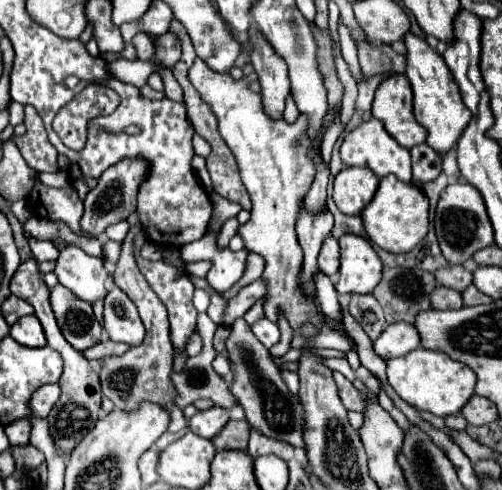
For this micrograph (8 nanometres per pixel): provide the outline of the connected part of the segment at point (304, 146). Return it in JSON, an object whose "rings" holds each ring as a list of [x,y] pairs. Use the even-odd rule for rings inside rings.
{"rings":[[[197,59],[191,67],[189,79],[199,91],[201,99],[209,103],[217,115],[219,133],[233,151],[241,181],[251,195],[251,219],[239,227],[239,235],[249,251],[259,253],[265,259],[265,269],[261,275],[261,279],[267,283],[263,297],[265,317],[277,323],[279,315],[283,315],[293,331],[299,331],[303,323],[317,323],[323,317],[319,305],[311,303],[311,299],[299,291],[303,251],[295,235],[295,219],[299,211],[297,203],[307,195],[315,177],[315,165],[307,157],[311,147],[311,141],[305,135],[307,117],[299,115],[295,125],[287,125],[283,119],[269,119],[261,107],[261,95],[249,89],[247,79],[235,81],[229,73],[211,71],[201,59]]]}

